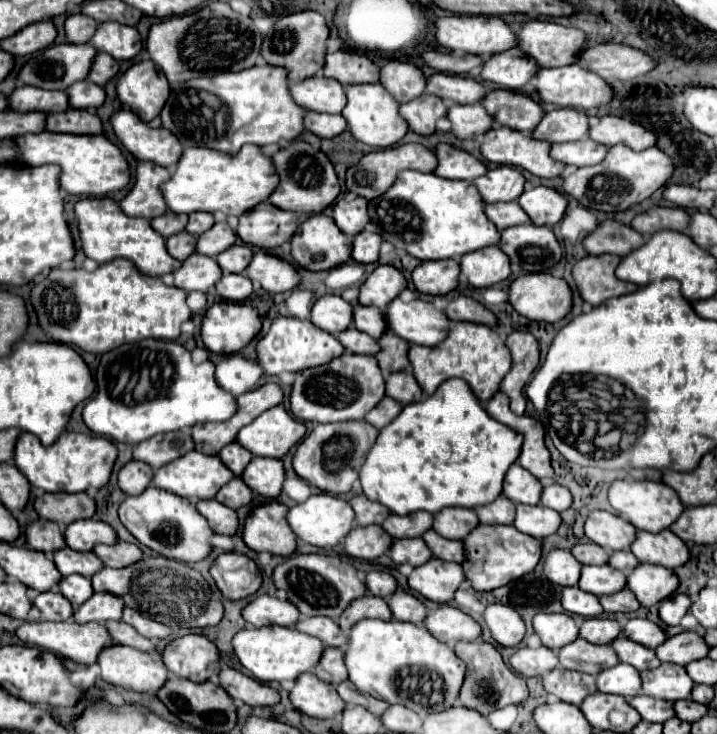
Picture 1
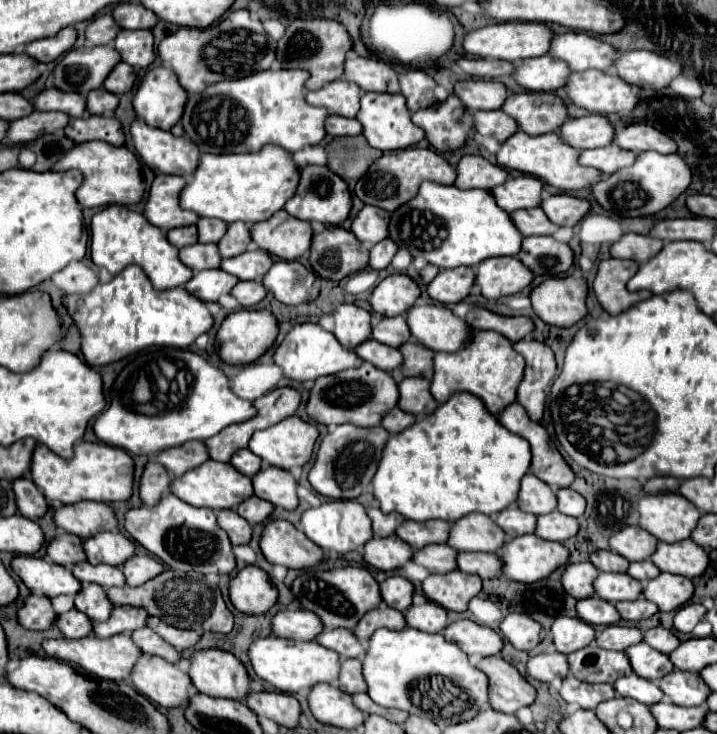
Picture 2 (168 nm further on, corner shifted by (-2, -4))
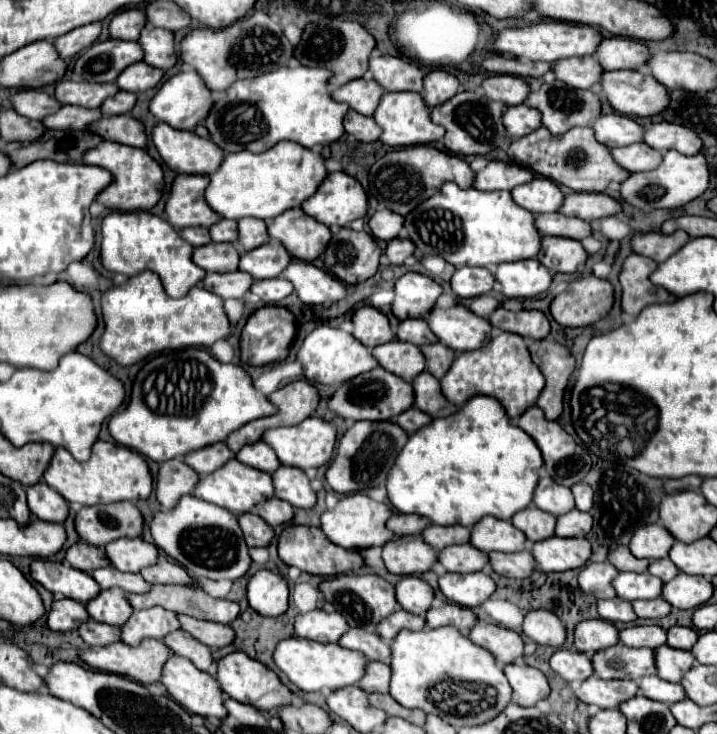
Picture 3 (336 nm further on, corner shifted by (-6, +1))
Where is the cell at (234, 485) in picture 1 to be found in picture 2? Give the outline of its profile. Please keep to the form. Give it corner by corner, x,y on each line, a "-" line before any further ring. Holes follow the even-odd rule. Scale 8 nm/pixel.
252,496
252,498
244,500
244,502
238,506
236,512
238,512
242,518
246,518
250,524
260,524
260,522
264,522
264,520
270,518
270,514
274,512
274,506
272,506
270,502
266,502
266,500
262,500
262,498

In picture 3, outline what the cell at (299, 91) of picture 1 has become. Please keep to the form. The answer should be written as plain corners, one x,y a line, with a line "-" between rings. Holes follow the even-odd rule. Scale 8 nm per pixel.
370,77
348,81
346,85
332,91
334,101
348,103
348,107
358,111
360,115
372,115
382,95
384,89
380,89
380,85
376,85
376,81
372,81

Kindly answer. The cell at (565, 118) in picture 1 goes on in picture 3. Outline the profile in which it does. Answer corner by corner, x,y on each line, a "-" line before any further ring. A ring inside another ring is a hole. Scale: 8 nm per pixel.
608,113
596,117
590,127
594,129
596,141
600,141
606,147
622,147
630,143
642,141
644,129
630,117
620,113

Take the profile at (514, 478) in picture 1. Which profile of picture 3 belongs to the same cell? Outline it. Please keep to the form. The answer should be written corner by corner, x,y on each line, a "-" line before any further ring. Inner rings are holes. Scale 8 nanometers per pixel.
542,477
536,485
534,491
534,499
532,503
552,515
562,515
570,509
574,509
574,501
572,501
572,491
564,485
558,485
556,481
552,481
550,477

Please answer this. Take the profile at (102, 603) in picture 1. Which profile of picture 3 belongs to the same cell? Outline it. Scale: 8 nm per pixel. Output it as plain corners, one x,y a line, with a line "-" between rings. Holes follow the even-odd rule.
150,607
150,609
140,609
134,611
120,627
120,639
128,645
138,645
144,637
154,637
162,639
166,633
172,629
178,629
178,619
176,613
166,611
162,607

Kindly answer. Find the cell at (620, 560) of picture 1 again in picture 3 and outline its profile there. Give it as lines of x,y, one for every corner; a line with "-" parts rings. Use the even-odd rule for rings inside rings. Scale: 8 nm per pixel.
664,557
664,559
652,559
648,565
648,573
662,581
670,581
674,575
678,575
678,569
676,565
672,565
668,557

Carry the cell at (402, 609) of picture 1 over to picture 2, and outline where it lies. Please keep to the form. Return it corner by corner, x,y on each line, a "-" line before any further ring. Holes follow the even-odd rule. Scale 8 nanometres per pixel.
434,602
422,606
410,606
406,612
408,626
424,632
442,632
448,626
448,612

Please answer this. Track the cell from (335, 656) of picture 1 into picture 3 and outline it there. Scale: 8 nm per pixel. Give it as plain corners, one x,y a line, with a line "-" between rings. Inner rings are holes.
370,661
366,665
366,673
364,677
358,681
358,687
364,689
366,693
386,693
388,691
388,677
390,677
390,669
386,663
380,661

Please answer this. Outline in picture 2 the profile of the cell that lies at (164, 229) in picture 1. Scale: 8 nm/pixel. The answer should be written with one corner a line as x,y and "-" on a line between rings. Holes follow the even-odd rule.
184,226
184,228
172,228
168,230
168,242
172,242
176,248
184,248
198,242
198,230
196,226

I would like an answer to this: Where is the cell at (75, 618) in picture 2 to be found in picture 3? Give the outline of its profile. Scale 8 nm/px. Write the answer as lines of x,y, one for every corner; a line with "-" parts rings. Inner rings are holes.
84,621
80,627
78,627
78,635
88,643
88,645
110,645
112,641
118,641
116,637
116,627
112,625
104,625
100,621

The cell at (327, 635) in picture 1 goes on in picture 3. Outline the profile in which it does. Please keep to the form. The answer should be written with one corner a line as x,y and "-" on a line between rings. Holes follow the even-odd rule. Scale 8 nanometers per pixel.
352,627
340,637
338,643
342,647
346,647
346,649
360,651
368,661
384,661
384,663
388,663
390,645
380,641
380,637
376,637
376,633
370,633
370,631
360,629
360,627

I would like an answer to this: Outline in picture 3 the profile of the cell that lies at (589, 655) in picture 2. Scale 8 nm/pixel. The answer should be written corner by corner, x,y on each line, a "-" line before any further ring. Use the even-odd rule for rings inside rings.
612,645
600,649
592,655
594,675
600,679
640,679
644,675
656,673
656,665
652,659
652,649
644,647
626,647

